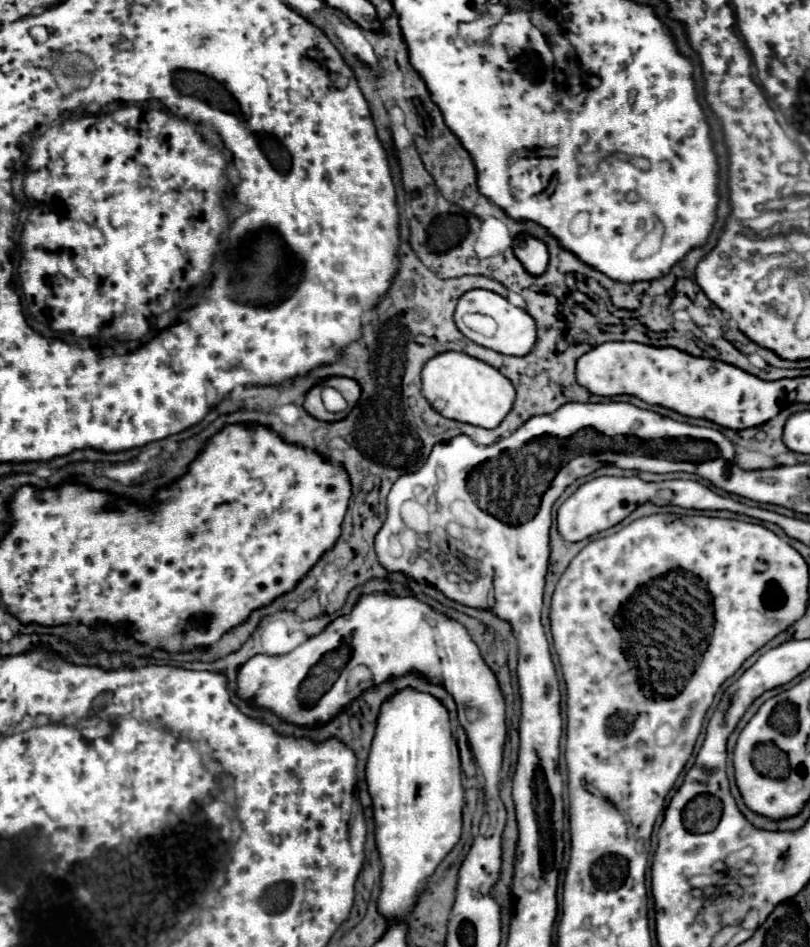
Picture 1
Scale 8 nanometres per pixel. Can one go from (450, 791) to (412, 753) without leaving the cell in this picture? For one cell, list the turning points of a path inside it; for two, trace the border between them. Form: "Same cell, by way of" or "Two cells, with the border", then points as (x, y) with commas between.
Same cell, by way of (432, 771)

